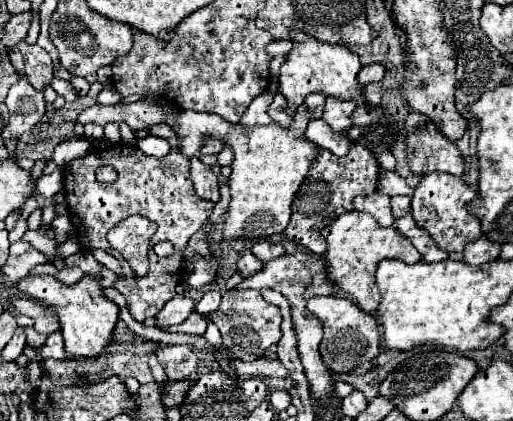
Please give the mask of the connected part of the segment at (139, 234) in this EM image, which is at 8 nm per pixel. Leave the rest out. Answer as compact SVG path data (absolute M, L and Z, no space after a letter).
M130 216L108 232L108 242L112 248L122 252L134 274L144 276L148 272L148 242L154 232L156 224L148 222L148 218Z

